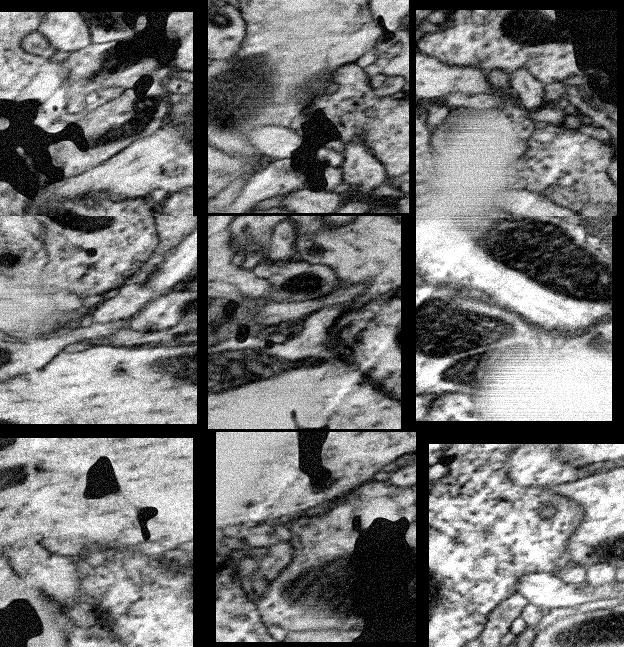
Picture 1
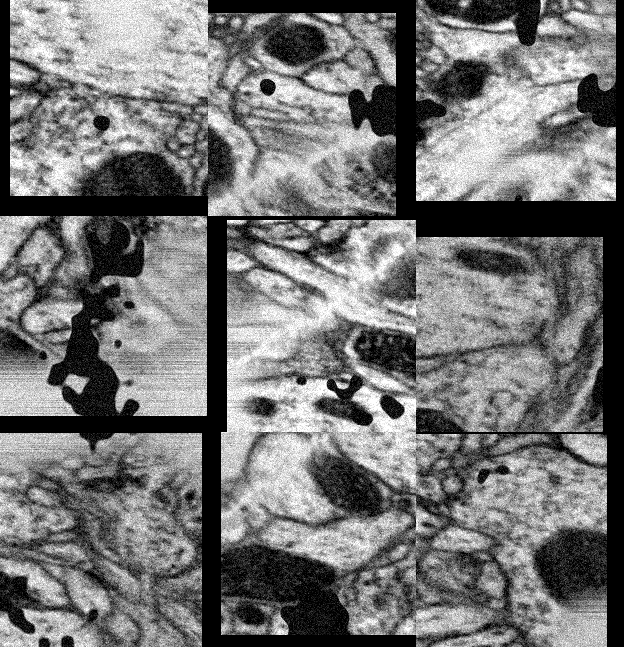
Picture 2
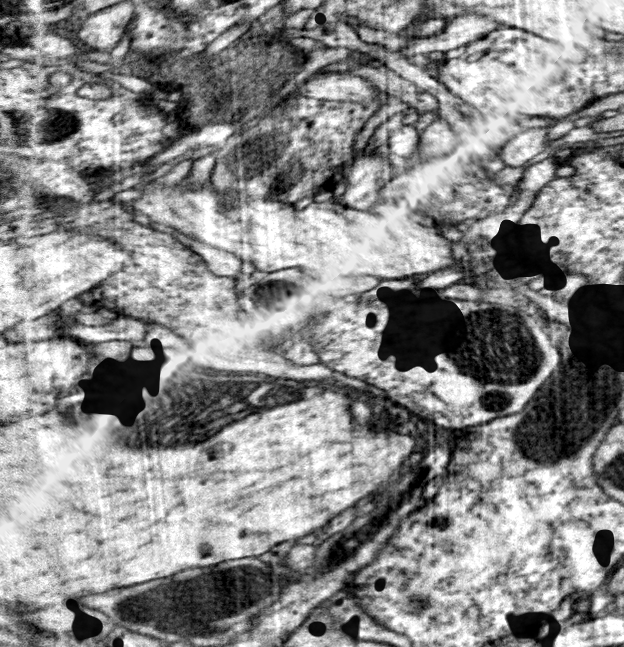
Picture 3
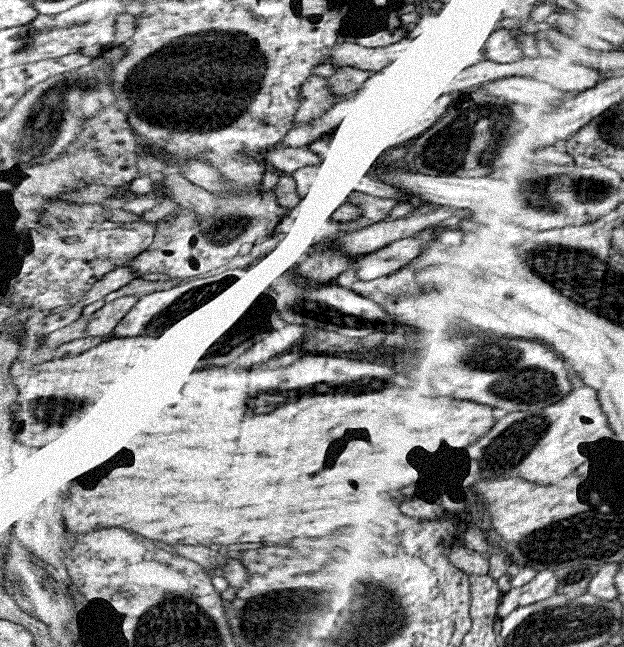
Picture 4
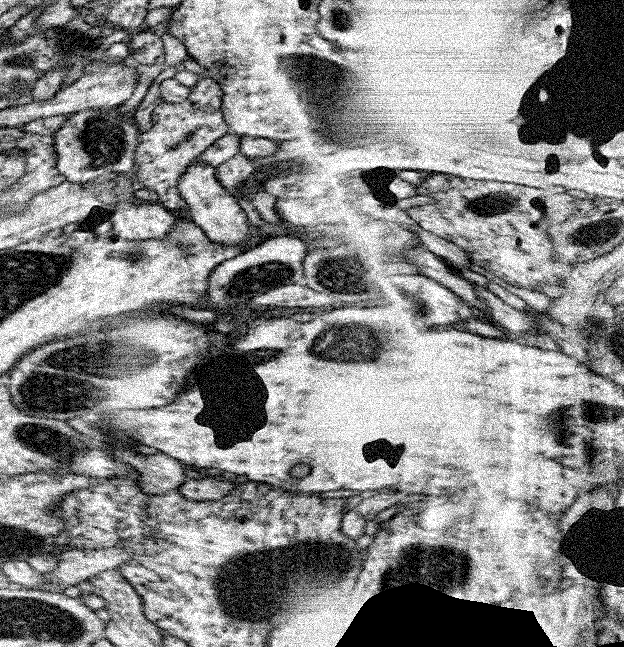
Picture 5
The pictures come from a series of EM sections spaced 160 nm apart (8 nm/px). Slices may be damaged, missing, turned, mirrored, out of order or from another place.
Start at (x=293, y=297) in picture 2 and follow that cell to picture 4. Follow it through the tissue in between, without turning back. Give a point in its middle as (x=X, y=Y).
(x=387, y=261)

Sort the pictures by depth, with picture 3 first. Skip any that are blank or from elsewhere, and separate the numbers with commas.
3, 1, 5, 4, 2

